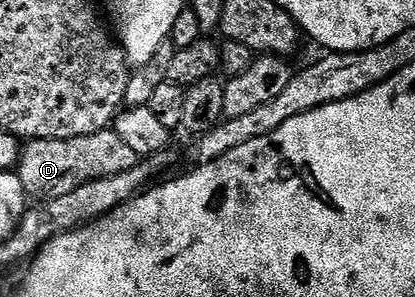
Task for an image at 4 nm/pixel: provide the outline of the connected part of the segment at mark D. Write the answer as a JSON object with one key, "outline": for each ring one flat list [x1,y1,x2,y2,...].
{"outline":[[106,128,94,135,82,135,78,139,46,139,45,141,28,141,21,148,18,176,25,194,33,202,45,201,46,199,59,199,61,195,67,195,82,187,82,183,90,183,94,179,106,179,108,175,119,175,122,171,130,171,137,163,137,155,123,139,111,128]]}

